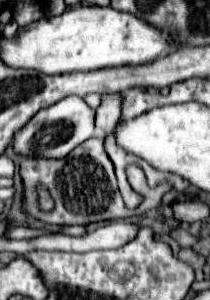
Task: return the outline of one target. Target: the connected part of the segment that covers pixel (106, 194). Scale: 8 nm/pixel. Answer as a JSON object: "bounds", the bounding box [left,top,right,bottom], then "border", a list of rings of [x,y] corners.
{"bounds":[20,136,160,224],"border":[[[94,136],[74,148],[66,158],[26,158],[20,162],[20,174],[24,178],[24,208],[28,214],[40,218],[40,220],[50,220],[42,212],[36,210],[36,200],[34,200],[34,190],[38,186],[38,180],[48,180],[48,192],[54,196],[54,220],[48,224],[92,224],[92,222],[106,222],[106,220],[118,220],[118,218],[138,218],[144,216],[150,208],[156,208],[160,202],[158,190],[150,190],[150,194],[144,194],[142,204],[132,212],[124,206],[122,194],[118,190],[114,166],[104,152],[104,138]]]}

